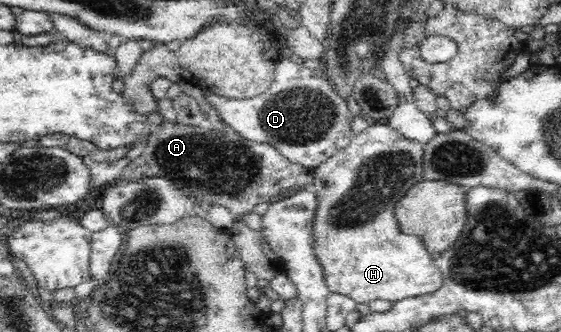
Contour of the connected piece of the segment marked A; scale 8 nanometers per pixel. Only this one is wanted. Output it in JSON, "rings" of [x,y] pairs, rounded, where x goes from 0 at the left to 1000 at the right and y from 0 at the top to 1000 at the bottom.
{"rings":[[[291,364],[267,401],[262,437],[248,473],[226,485],[210,545],[242,542],[250,533],[294,530],[312,542],[319,566],[330,569],[348,608],[369,605],[373,617],[398,620],[412,636],[414,648],[435,648],[451,639],[465,608],[490,605],[497,584],[510,590],[515,575],[554,557],[560,509],[515,485],[488,437],[476,428],[460,428],[430,410],[415,386],[398,395],[380,392],[376,383],[346,380],[326,367]]]}

